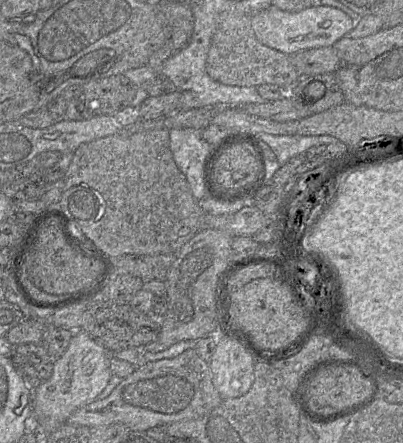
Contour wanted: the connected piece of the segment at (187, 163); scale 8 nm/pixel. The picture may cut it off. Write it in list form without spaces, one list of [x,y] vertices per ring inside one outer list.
[[[173,128],[170,130],[170,149],[173,159],[177,167],[185,175],[191,192],[198,201],[206,195],[206,189],[209,186],[207,180],[207,163],[212,148],[213,144],[210,145],[203,139],[201,129]]]

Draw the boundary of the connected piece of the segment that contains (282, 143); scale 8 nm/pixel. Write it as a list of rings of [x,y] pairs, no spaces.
[[[259,134],[261,139],[275,154],[279,165],[284,165],[294,156],[306,151],[310,147],[331,144],[339,141],[329,135],[301,136],[301,135],[273,135]]]

